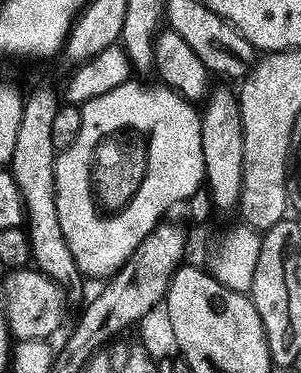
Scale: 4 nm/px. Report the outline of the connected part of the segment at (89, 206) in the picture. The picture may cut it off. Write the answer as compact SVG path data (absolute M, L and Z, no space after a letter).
M131 80L115 91L83 105L81 112L84 124L80 128L80 136L76 136L76 144L61 151L58 156L56 196L60 228L64 232L77 267L88 280L104 280L119 271L122 272L142 242L157 233L157 228L168 216L166 214L172 208L178 205L181 207L191 199L190 166L182 162L182 166L174 166L174 170L170 170L166 162L158 162L158 150L154 150L154 130L146 130L142 134L147 140L146 172L140 188L134 194L133 200L114 215L107 216L100 209L100 203L94 193L94 155L103 142L121 135L118 134L121 130L138 131L138 122L130 122L130 118L138 114L138 102L130 102L130 94L126 94L126 90L139 90L142 85L141 81Z

